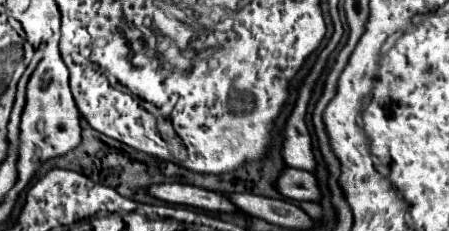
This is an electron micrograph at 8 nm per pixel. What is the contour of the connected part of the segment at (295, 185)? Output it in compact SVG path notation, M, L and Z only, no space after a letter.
M285 169L285 173L277 179L277 191L283 197L295 199L295 201L315 201L319 203L323 199L317 177L309 171L299 169Z

